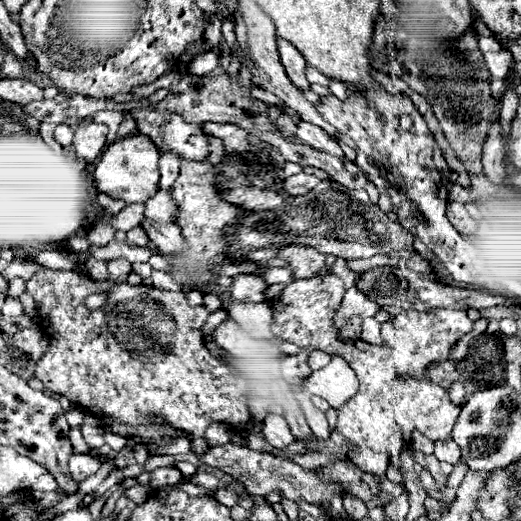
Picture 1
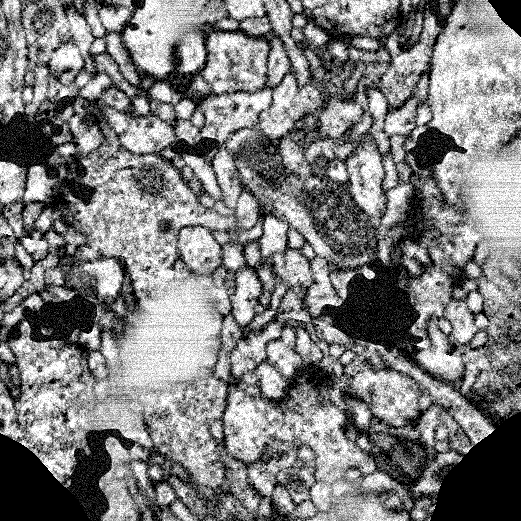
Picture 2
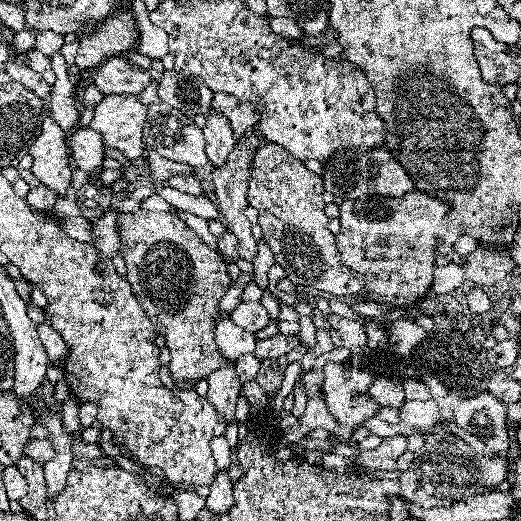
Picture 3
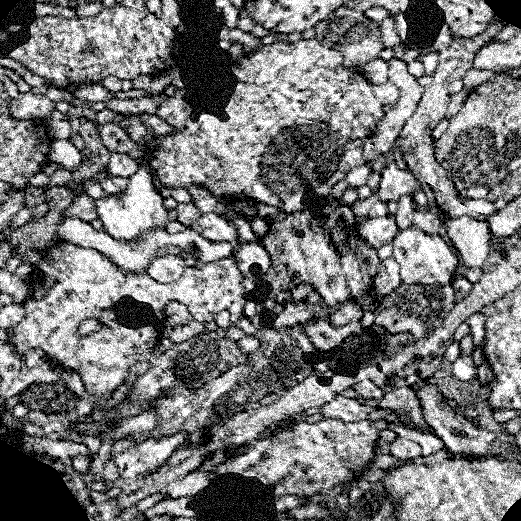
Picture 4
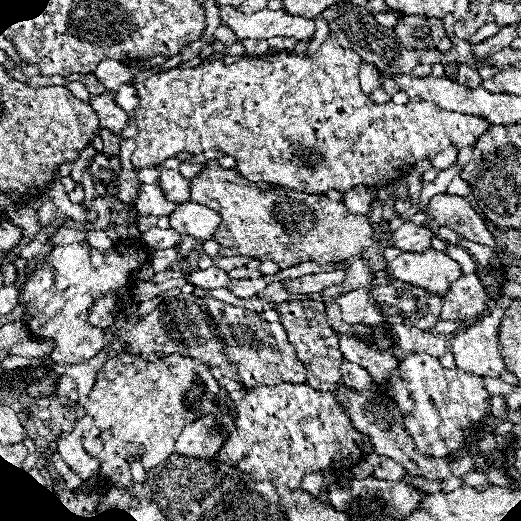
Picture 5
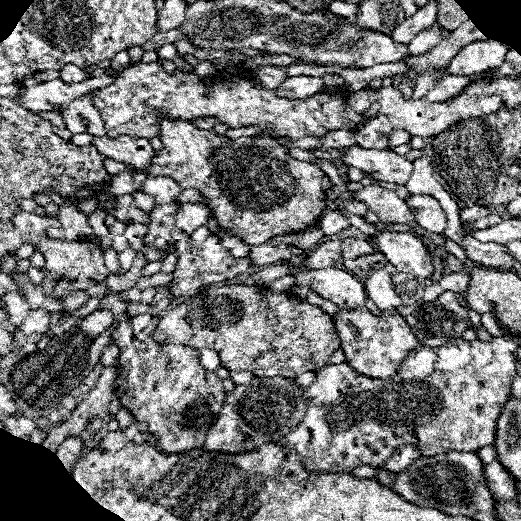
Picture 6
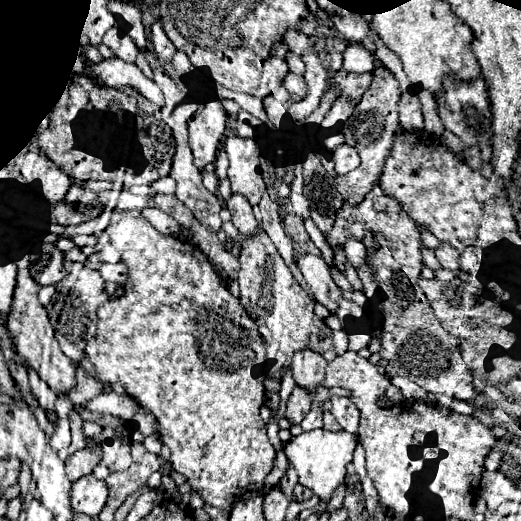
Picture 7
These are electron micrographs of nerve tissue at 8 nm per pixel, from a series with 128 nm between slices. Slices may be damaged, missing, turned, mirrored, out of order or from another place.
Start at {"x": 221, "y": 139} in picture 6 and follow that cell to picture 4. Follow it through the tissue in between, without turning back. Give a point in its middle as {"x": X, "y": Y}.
{"x": 323, "y": 242}

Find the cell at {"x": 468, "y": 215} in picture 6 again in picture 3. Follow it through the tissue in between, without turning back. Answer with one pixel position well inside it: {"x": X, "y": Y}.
{"x": 23, "y": 75}

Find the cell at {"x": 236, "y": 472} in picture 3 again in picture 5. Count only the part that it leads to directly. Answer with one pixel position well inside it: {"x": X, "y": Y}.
{"x": 110, "y": 143}

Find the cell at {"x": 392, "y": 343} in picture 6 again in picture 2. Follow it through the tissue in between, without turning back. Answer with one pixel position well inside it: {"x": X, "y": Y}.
{"x": 366, "y": 172}

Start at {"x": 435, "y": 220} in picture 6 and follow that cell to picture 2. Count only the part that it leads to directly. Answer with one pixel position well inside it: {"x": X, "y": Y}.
{"x": 223, "y": 165}

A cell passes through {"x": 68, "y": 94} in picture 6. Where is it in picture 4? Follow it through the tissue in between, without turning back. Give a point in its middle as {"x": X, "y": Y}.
{"x": 123, "y": 165}

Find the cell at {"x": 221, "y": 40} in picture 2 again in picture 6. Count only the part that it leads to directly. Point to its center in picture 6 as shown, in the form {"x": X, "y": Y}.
{"x": 406, "y": 252}

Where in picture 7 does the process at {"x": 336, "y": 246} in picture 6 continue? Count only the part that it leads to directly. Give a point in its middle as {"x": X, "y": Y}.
{"x": 314, "y": 270}

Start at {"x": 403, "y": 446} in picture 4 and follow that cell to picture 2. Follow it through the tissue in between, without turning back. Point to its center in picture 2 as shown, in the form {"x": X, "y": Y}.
{"x": 401, "y": 122}

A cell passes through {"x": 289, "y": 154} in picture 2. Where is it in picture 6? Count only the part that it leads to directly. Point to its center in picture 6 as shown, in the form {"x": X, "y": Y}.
{"x": 351, "y": 248}

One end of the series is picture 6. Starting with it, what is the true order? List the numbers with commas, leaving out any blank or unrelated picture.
6, 3, 5, 7, 4, 1, 2

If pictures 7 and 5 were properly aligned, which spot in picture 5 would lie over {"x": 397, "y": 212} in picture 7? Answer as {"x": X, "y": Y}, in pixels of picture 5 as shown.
{"x": 287, "y": 392}

